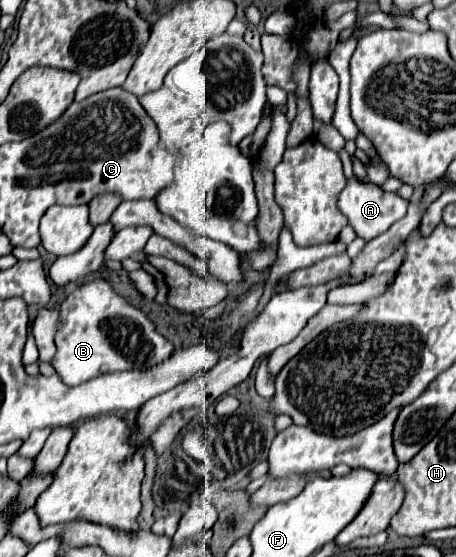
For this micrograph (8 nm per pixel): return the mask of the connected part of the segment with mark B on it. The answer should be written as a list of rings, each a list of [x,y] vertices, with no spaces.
[[[105,279],[75,289],[61,303],[59,313],[61,329],[55,337],[57,355],[53,367],[67,385],[79,385],[99,377],[101,373],[153,367],[163,363],[175,351],[173,343],[155,331],[155,325],[145,317],[145,313],[119,297]]]

